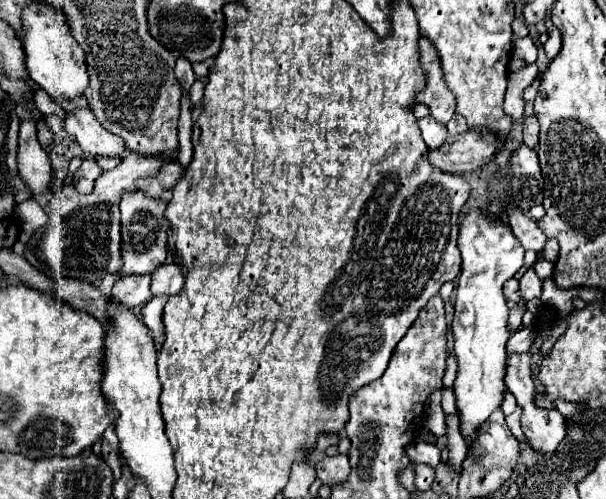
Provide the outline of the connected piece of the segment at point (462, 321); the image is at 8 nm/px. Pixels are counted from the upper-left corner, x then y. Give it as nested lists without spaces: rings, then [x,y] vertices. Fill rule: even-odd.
[[[470,211],[460,227],[458,247],[462,253],[462,271],[456,287],[452,337],[458,373],[454,381],[456,409],[460,415],[460,433],[468,445],[474,445],[480,425],[500,409],[506,395],[506,343],[514,335],[508,327],[508,307],[502,285],[524,265],[524,249],[512,235],[508,223],[490,221],[478,211]]]

